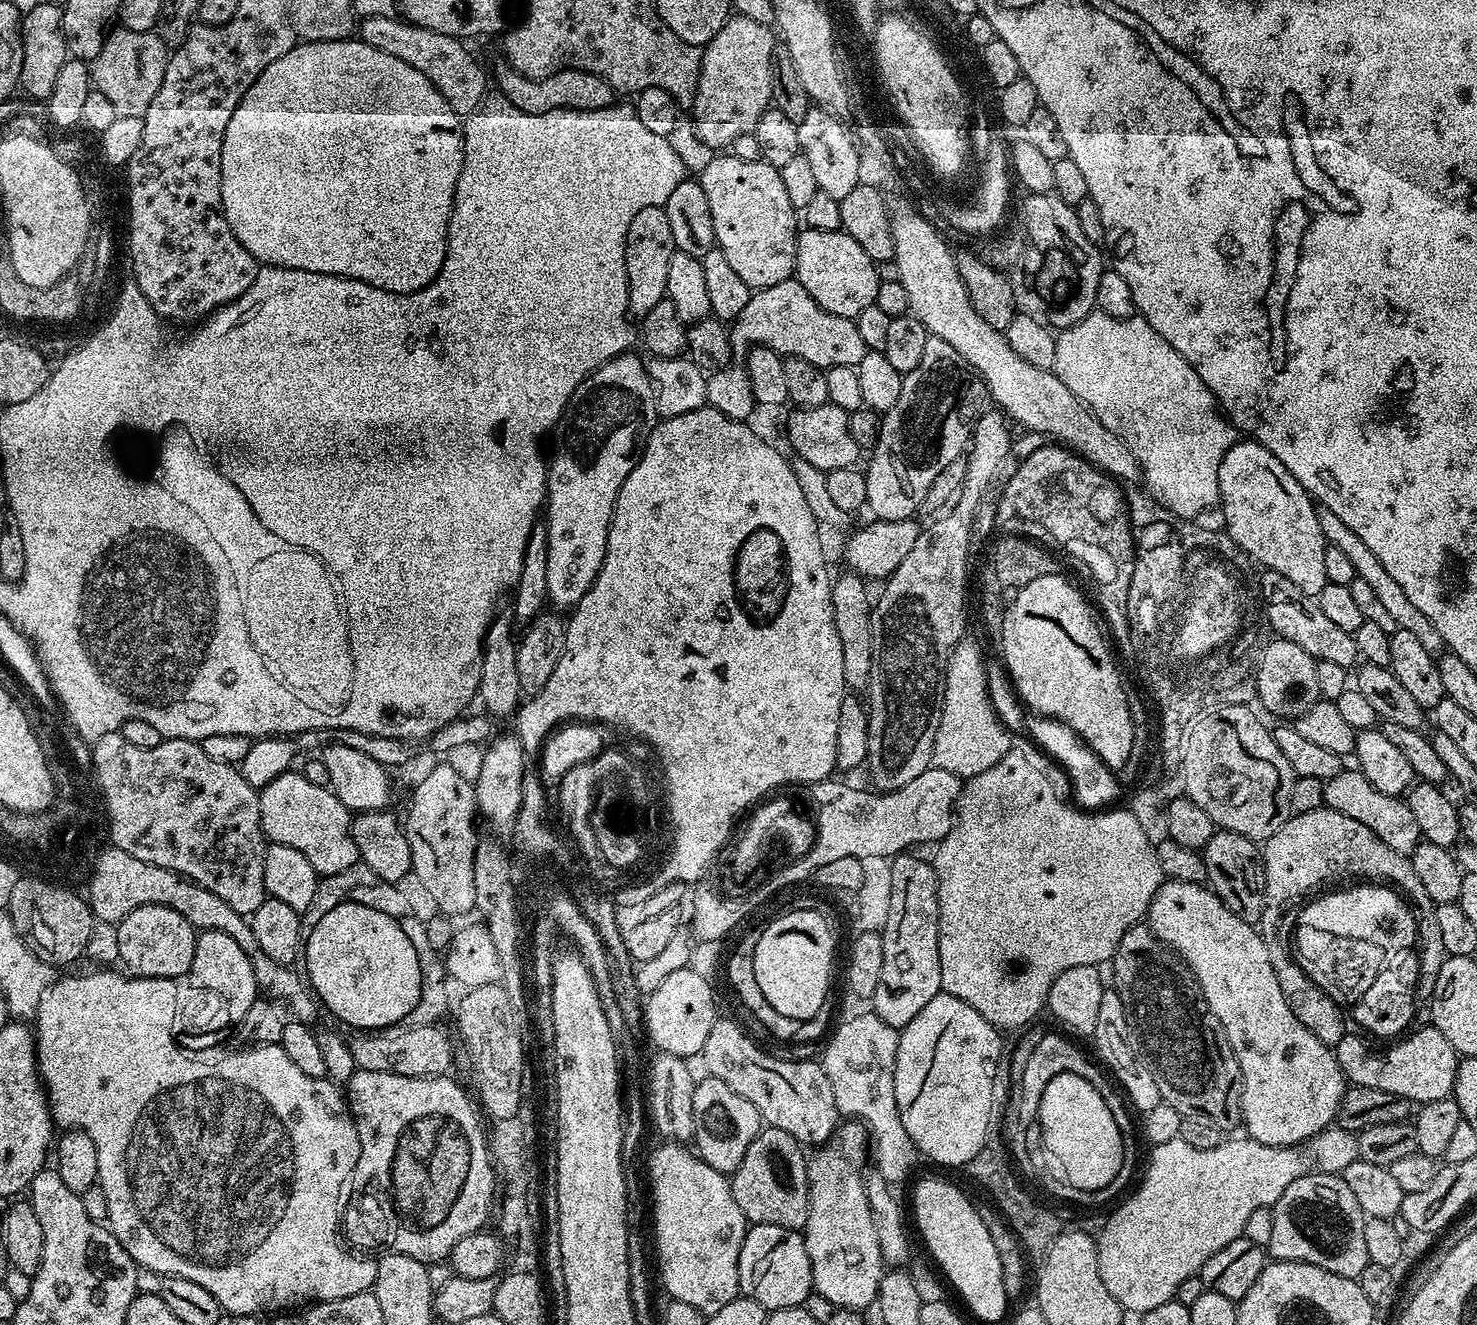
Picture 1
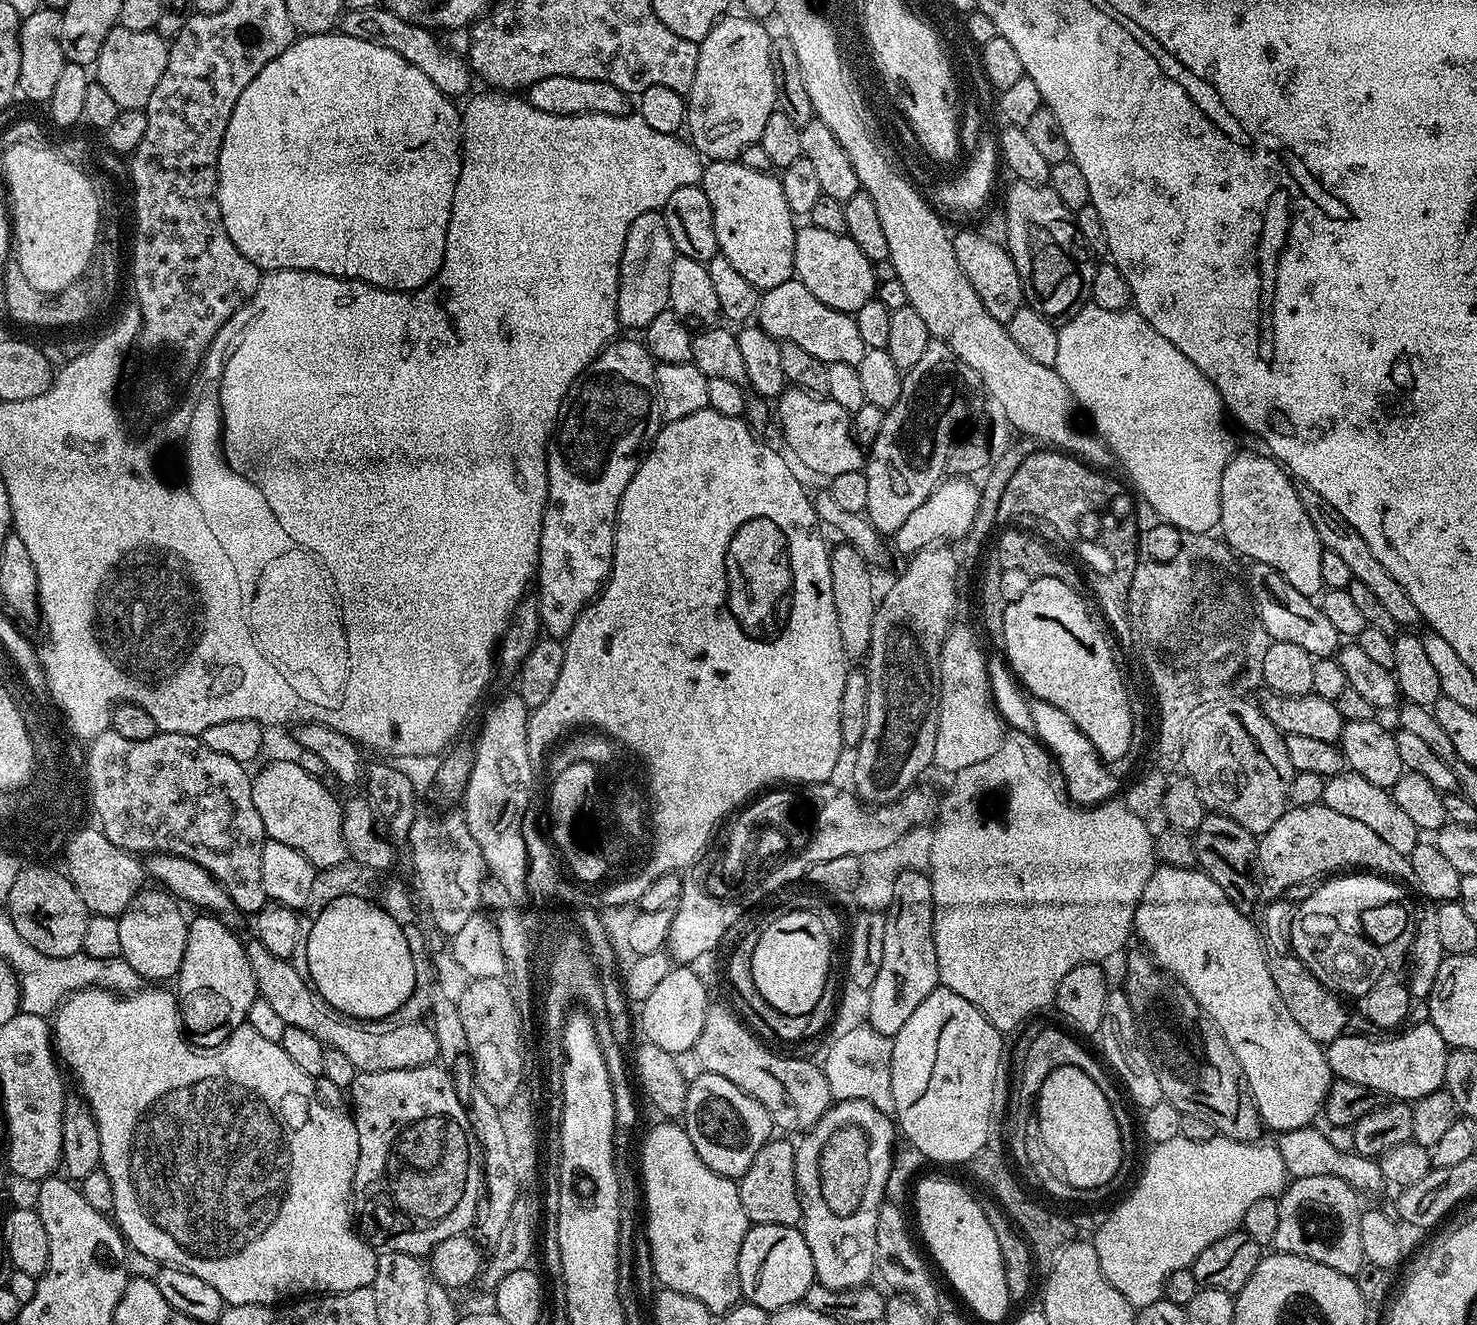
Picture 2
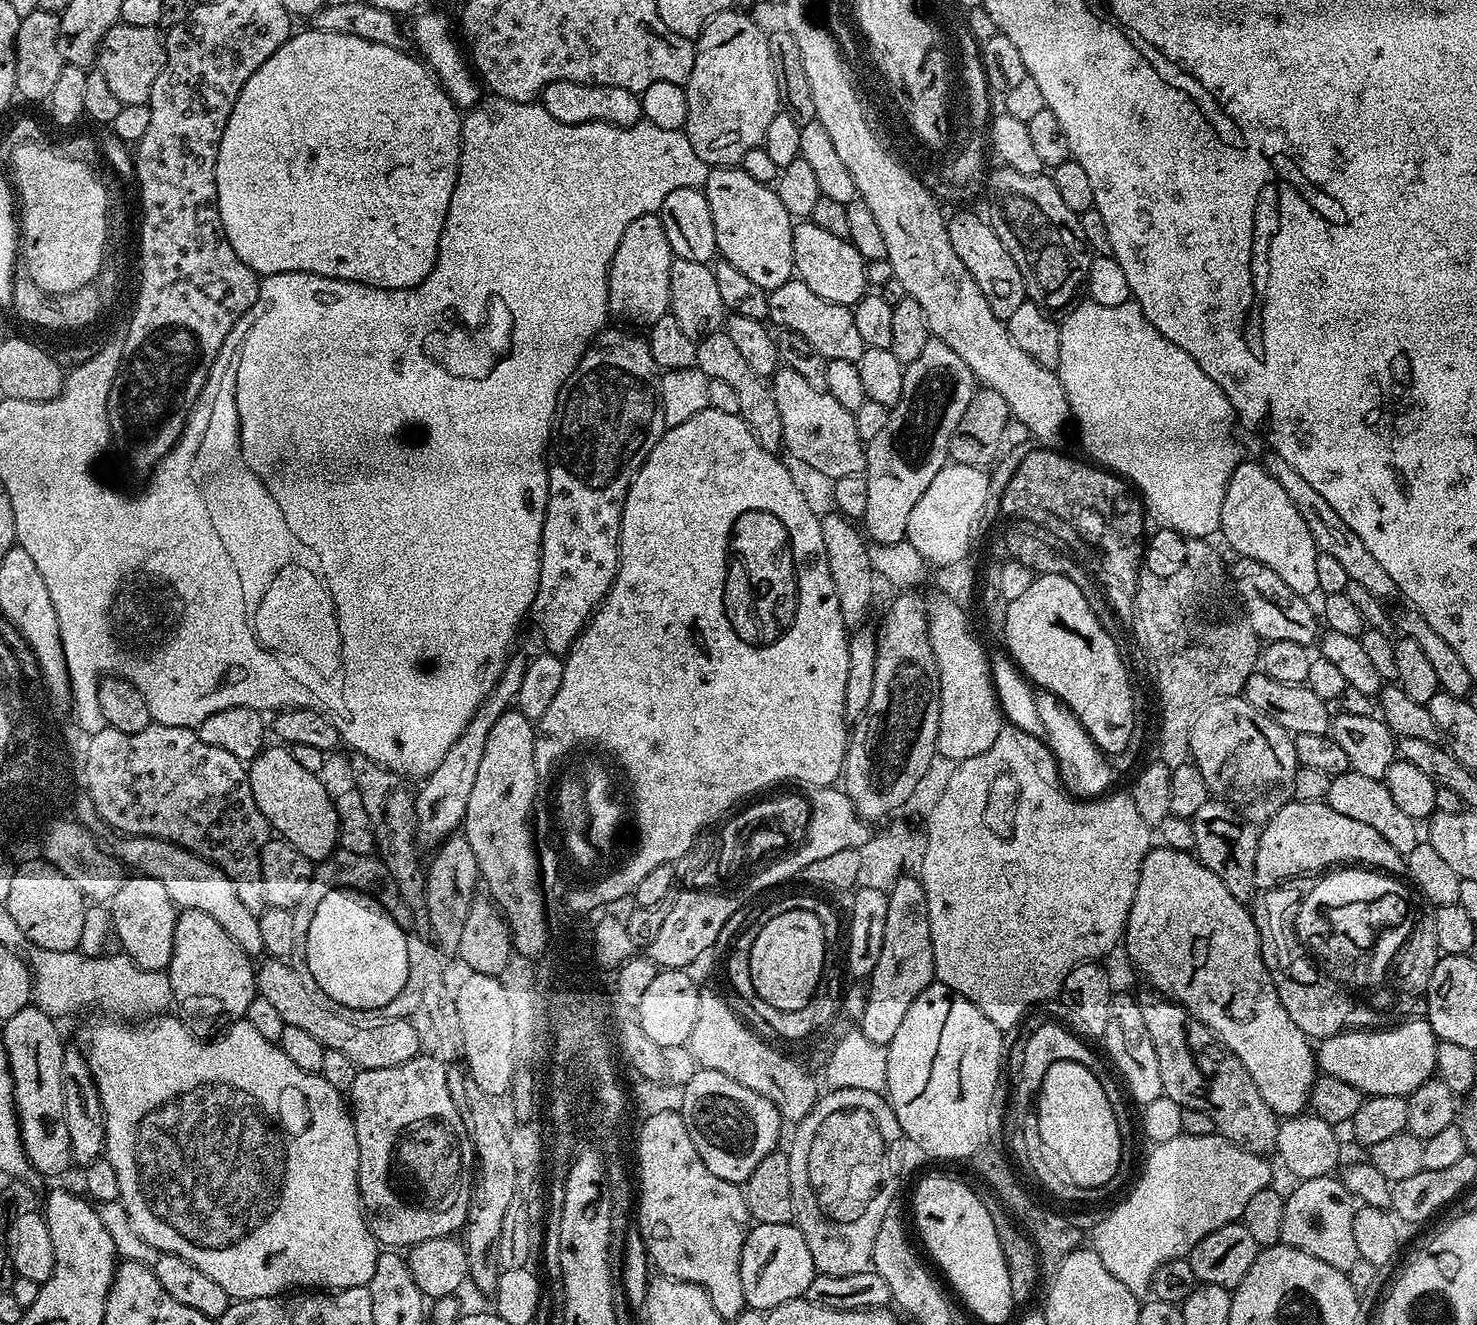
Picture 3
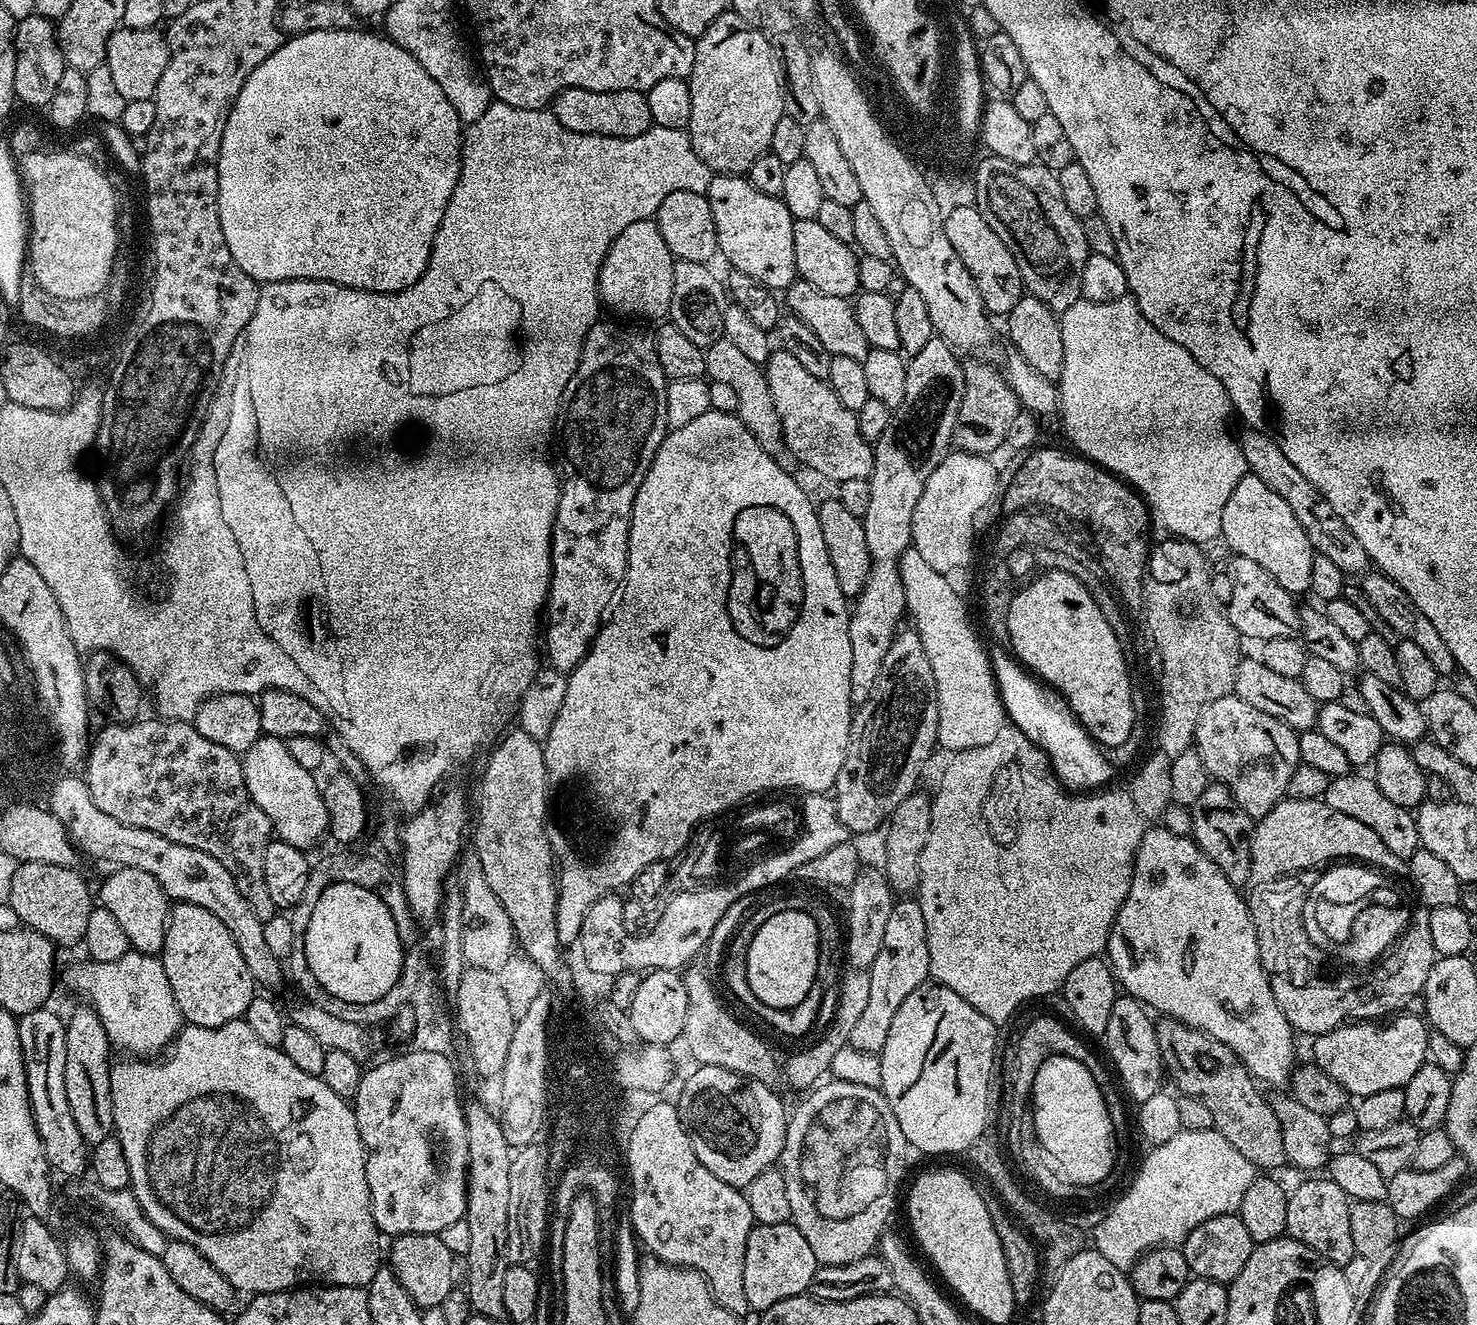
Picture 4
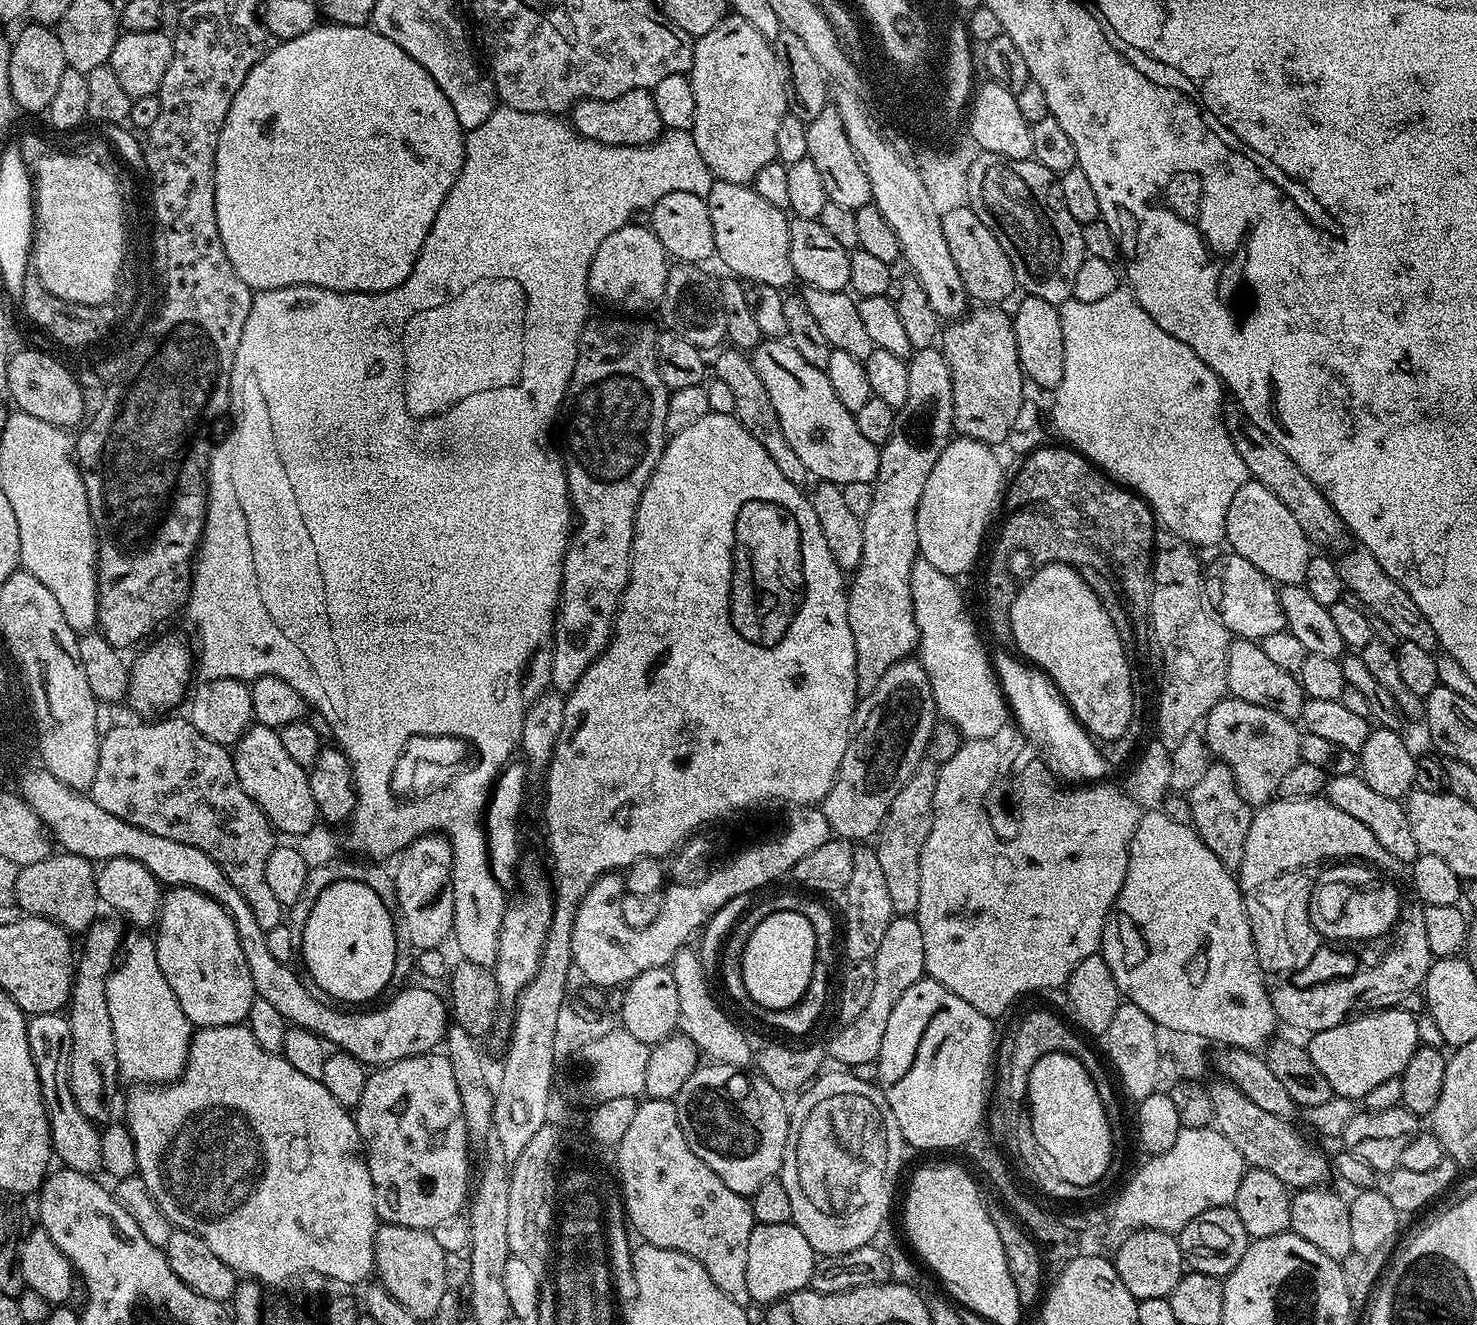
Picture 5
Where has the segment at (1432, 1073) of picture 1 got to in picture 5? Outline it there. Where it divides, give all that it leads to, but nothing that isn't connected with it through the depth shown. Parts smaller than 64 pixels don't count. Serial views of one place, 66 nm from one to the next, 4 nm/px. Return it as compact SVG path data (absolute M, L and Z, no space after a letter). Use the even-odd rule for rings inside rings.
M1389 1006L1383 1010L1369 1011L1364 1015L1368 1016L1360 1016L1357 1020L1346 1018L1330 1030L1311 1033L1306 1041L1314 1066L1318 1066L1318 1071L1325 1076L1326 1082L1330 1082L1333 1093L1337 1097L1344 1097L1353 1102L1363 1101L1374 1086L1401 1076L1406 1070L1406 1062L1410 1062L1417 1048L1421 1047L1416 1016L1405 1012L1403 1007Z

